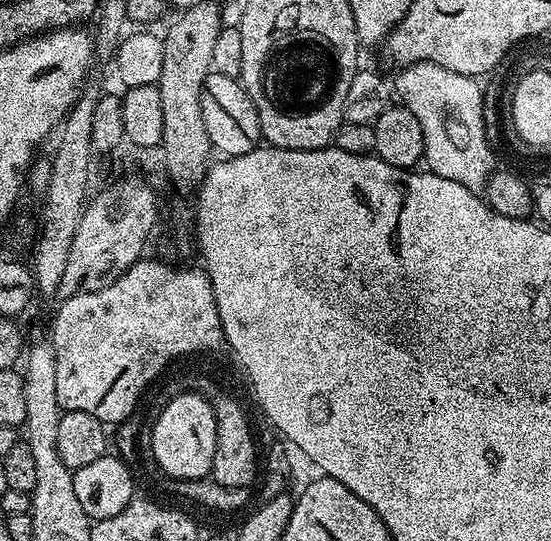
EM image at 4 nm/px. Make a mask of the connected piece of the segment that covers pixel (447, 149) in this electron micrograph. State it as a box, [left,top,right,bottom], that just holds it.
[393,62,496,192]

